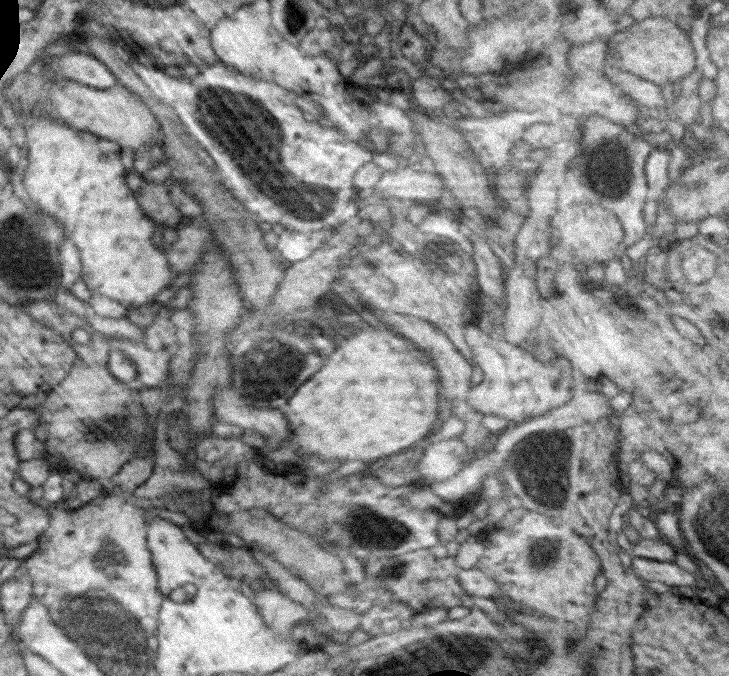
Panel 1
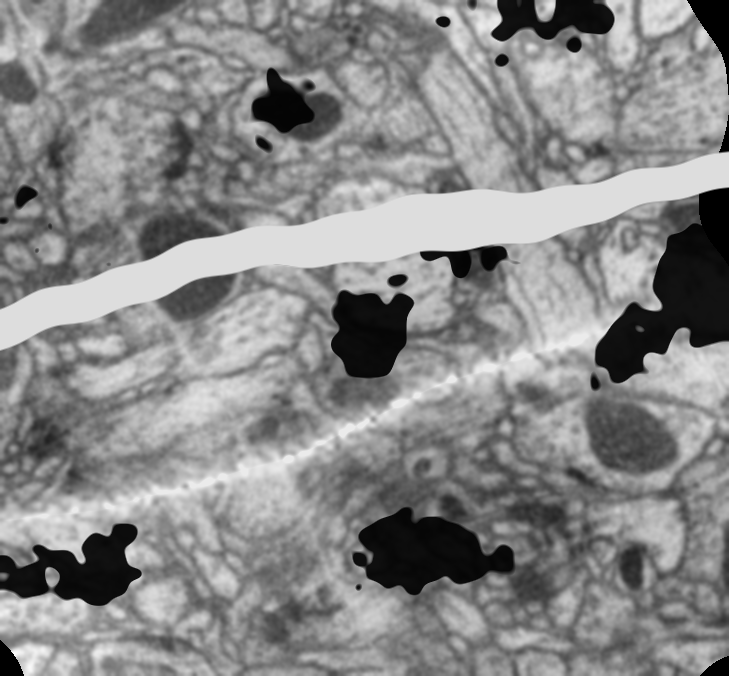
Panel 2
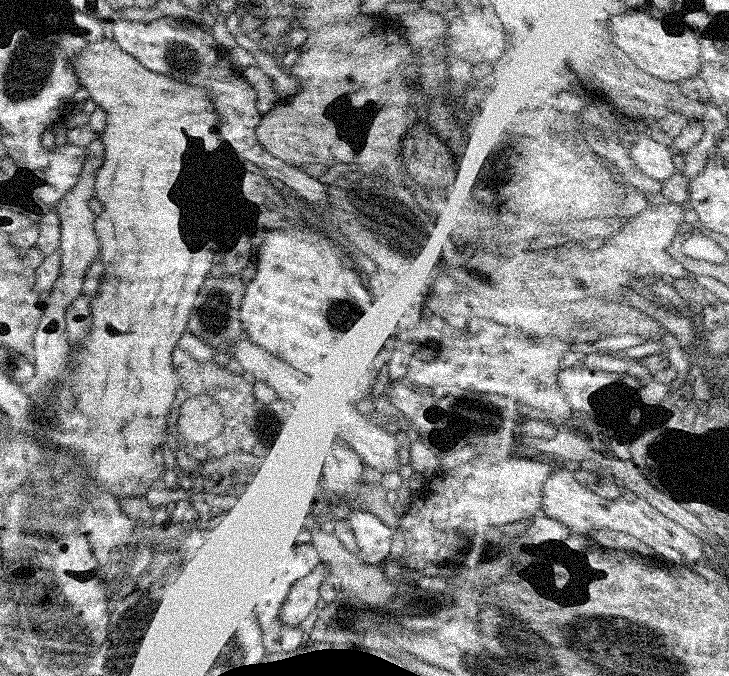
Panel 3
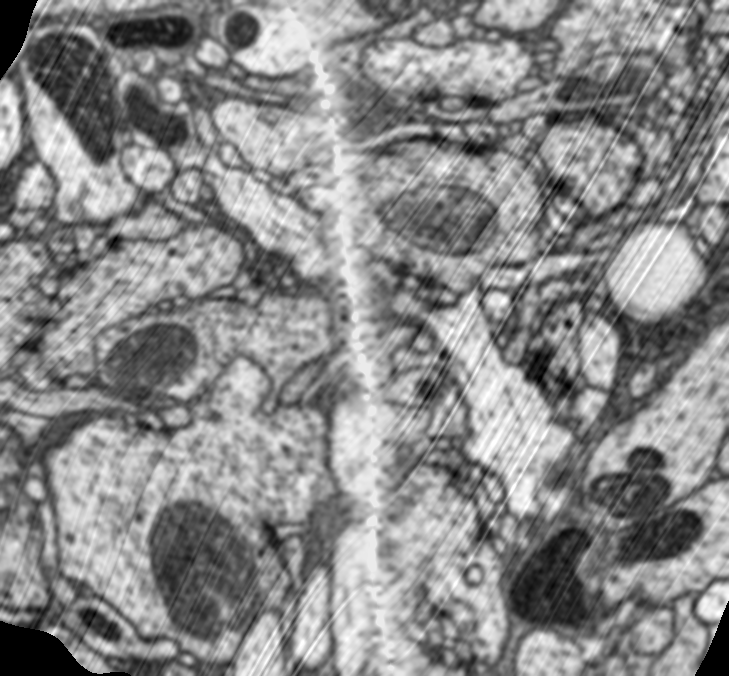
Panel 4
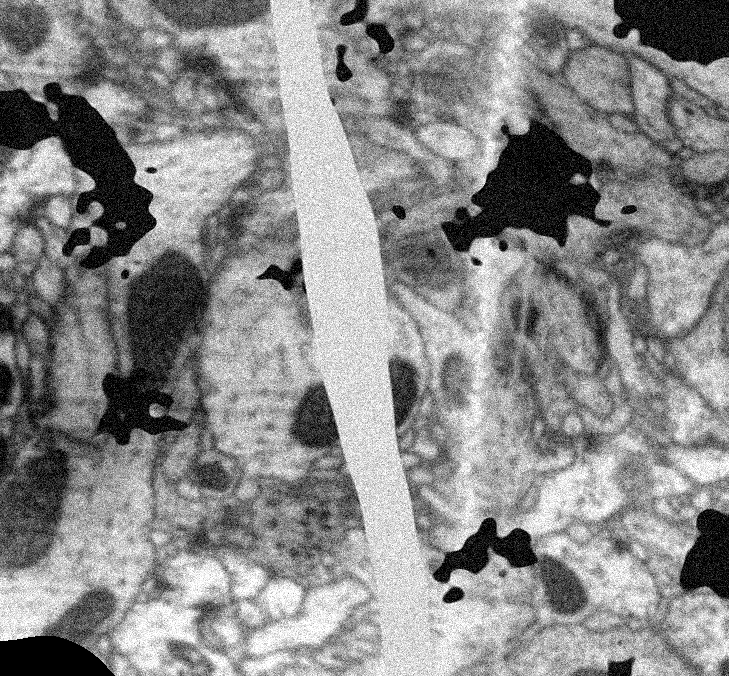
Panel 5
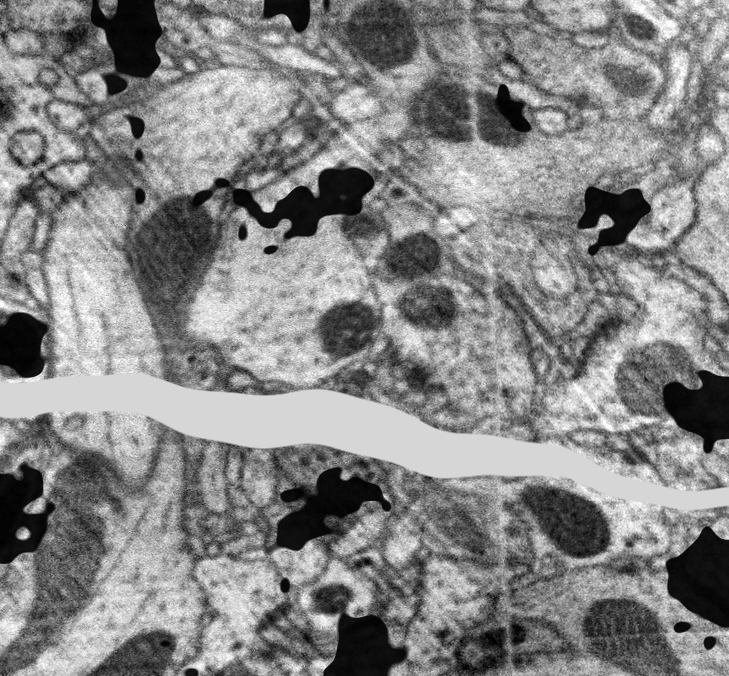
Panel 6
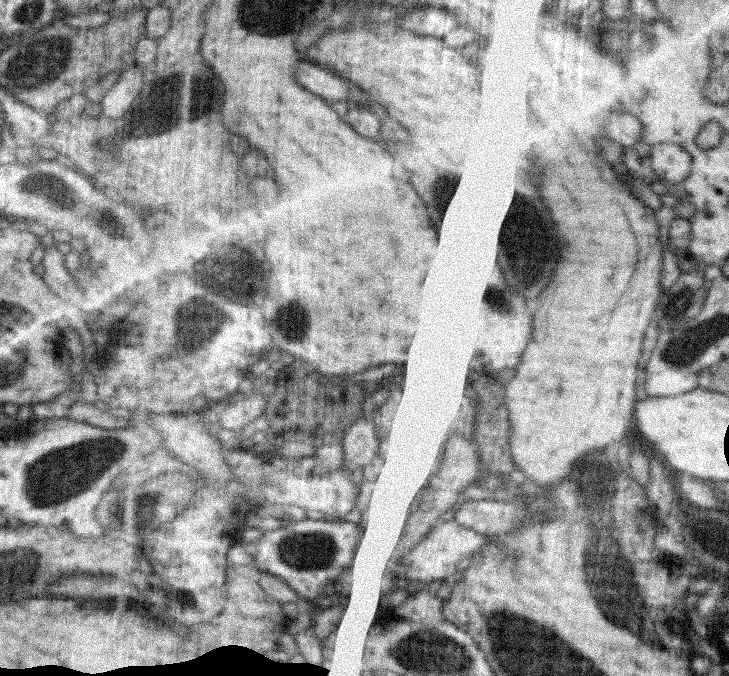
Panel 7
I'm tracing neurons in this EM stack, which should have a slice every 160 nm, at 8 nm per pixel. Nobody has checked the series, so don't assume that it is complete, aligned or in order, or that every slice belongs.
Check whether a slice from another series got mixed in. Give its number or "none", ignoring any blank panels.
4

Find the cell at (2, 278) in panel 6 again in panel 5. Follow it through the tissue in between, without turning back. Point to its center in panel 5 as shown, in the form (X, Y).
(28, 246)

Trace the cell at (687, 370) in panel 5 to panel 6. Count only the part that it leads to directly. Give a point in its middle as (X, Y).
(712, 245)

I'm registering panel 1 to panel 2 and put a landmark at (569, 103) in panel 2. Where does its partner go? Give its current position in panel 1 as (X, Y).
(91, 410)

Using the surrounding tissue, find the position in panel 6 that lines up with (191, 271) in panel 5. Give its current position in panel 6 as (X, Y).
(211, 230)

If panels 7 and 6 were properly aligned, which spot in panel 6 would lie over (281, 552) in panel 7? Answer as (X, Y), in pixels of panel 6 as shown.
(350, 601)

